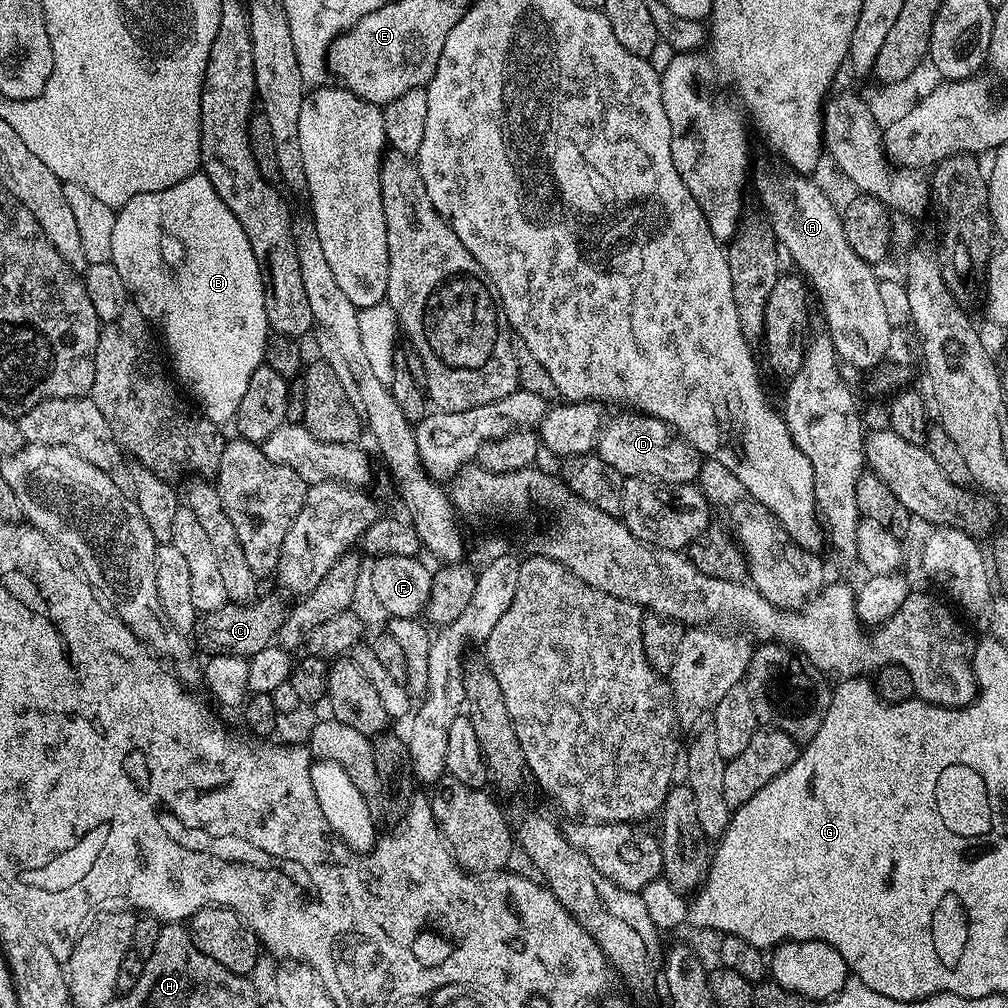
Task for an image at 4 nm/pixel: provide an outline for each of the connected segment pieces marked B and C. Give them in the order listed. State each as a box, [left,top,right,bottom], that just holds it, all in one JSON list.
[[110,171,270,426],[190,595,286,658]]

